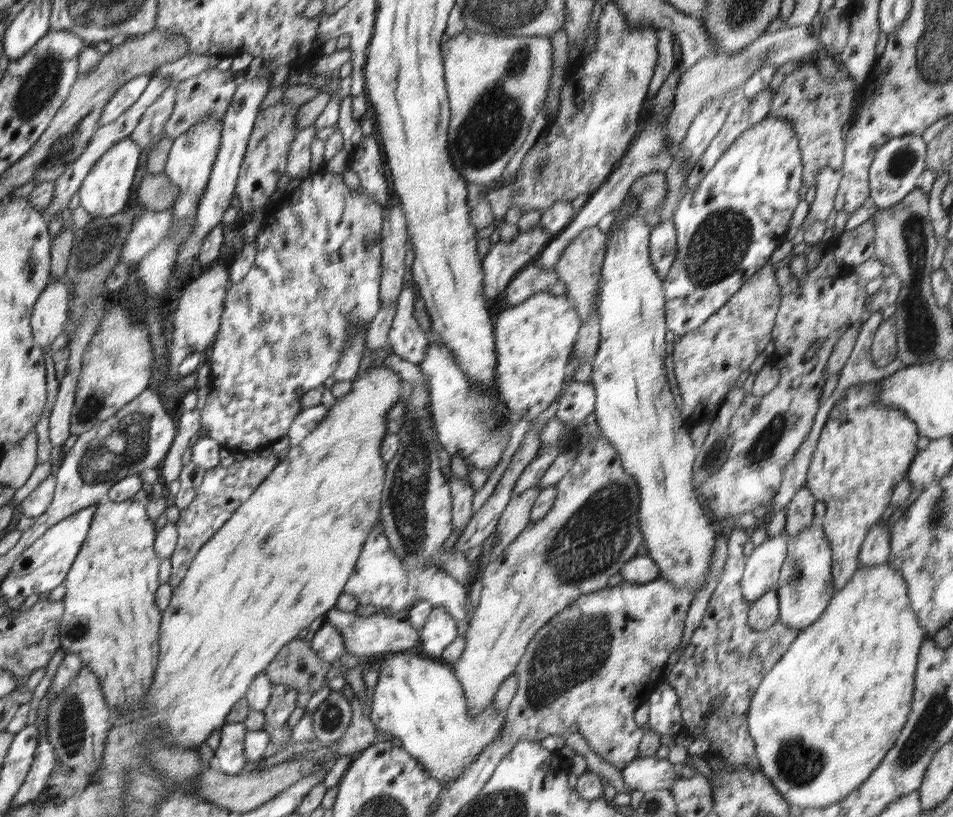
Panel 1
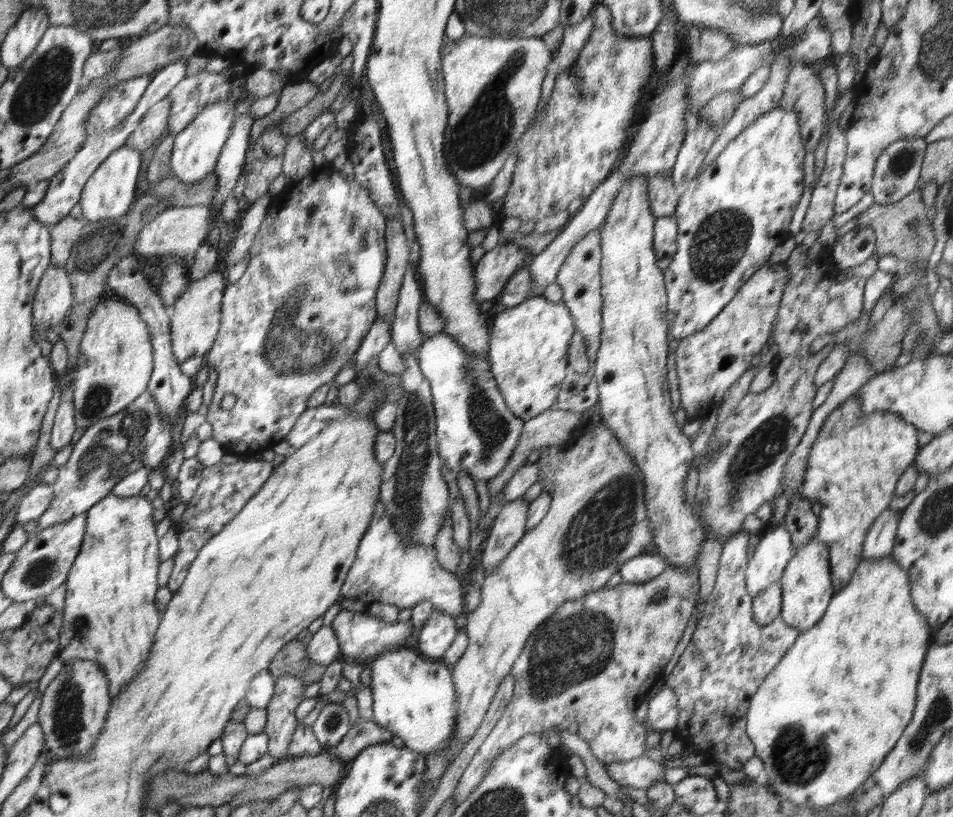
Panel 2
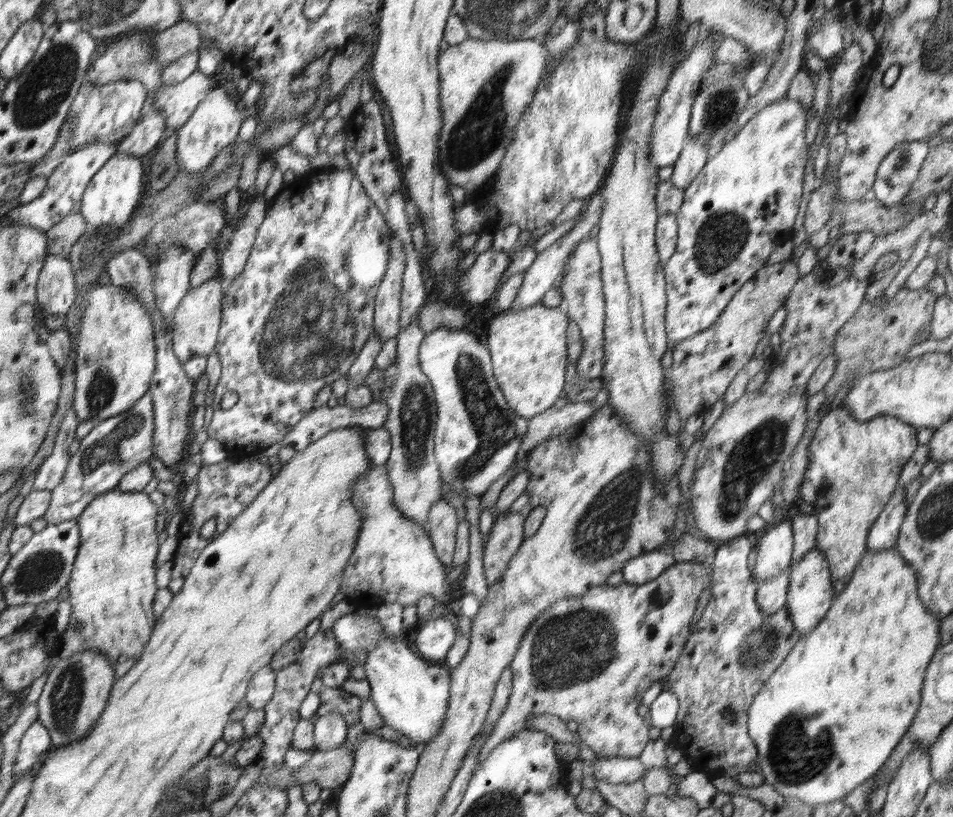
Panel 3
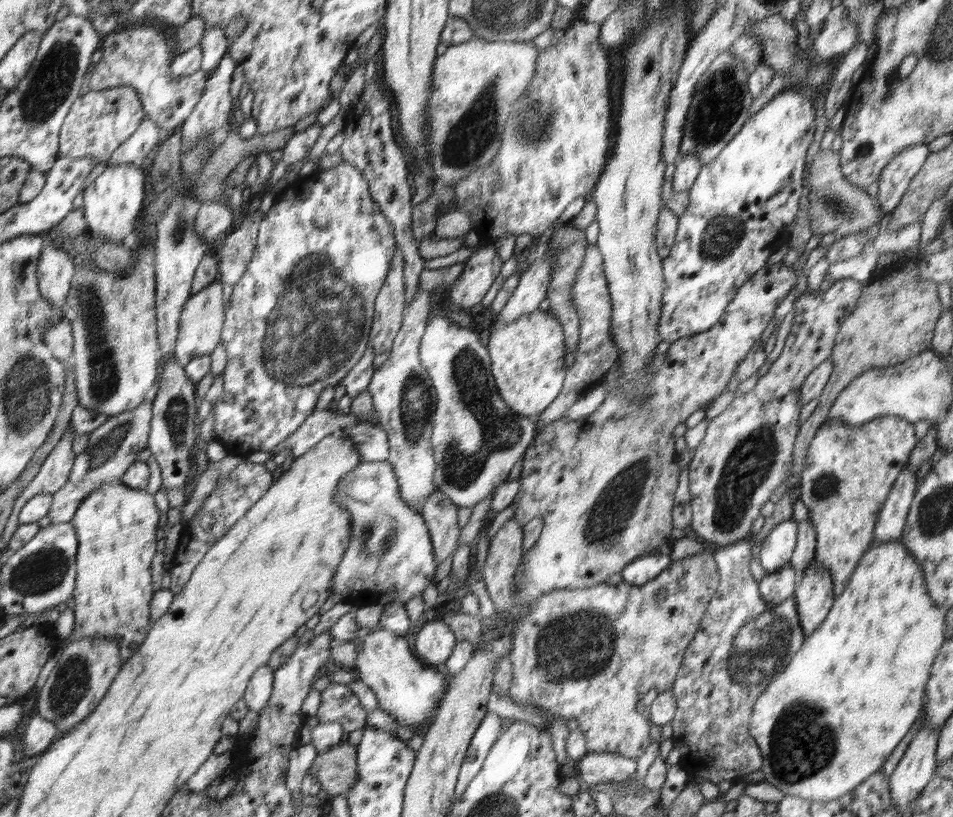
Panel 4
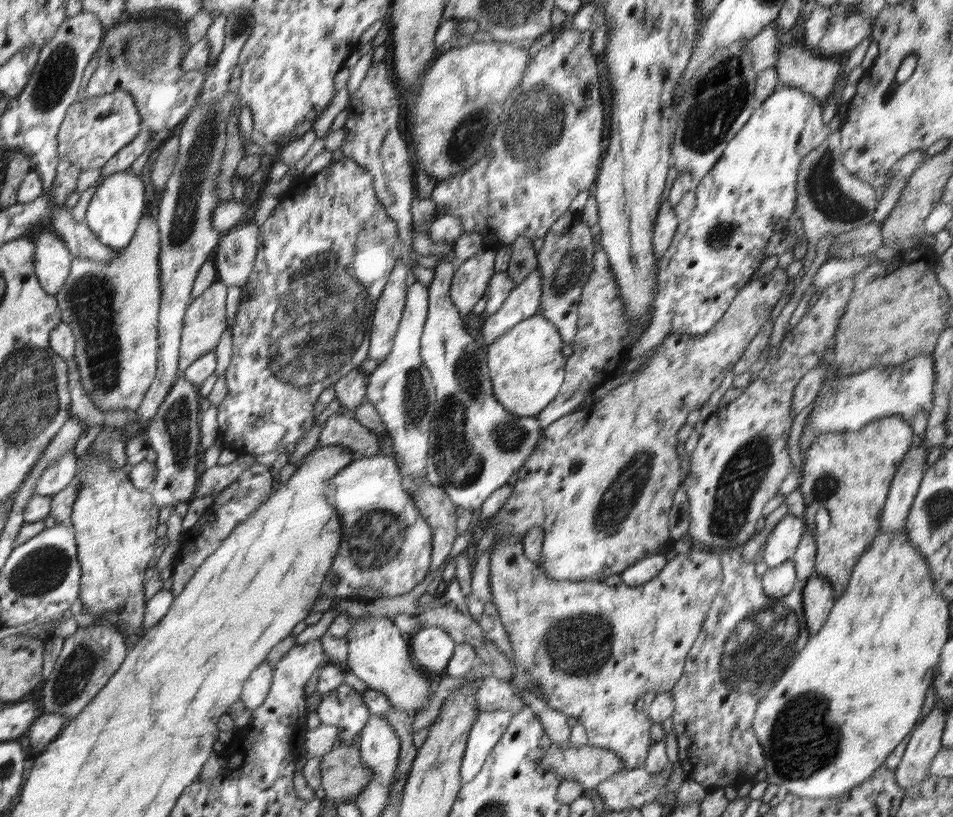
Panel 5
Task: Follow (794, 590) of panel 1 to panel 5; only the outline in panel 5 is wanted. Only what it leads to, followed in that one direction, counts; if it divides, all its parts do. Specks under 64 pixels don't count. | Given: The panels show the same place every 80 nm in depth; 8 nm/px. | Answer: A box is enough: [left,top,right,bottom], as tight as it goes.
[801,574,835,637]

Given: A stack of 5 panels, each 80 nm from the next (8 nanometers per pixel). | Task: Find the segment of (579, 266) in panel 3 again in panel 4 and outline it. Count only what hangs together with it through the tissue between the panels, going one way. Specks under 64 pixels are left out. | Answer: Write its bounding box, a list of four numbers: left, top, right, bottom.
[538,245,619,428]

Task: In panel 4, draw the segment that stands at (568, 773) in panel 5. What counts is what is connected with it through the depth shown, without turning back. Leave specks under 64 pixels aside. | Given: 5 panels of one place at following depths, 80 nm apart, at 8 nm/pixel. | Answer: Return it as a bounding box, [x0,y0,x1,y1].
[574,751,637,785]

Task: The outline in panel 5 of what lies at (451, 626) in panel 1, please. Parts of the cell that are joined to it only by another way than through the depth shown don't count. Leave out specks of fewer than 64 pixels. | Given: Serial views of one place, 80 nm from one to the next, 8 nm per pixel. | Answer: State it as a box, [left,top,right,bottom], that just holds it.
[411,626,455,675]

